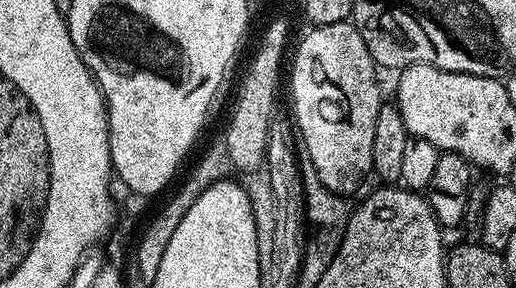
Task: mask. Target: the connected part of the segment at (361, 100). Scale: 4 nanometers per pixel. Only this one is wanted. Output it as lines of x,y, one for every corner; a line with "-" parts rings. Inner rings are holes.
352,23
332,24
331,26
313,26
308,29
310,32
301,40
301,45
297,48
297,53
293,56
293,108
297,111
296,131
307,142
307,150
311,154
311,163
315,165
315,171
319,173
319,178
323,181
323,186
327,190
337,192
340,196
348,197
349,192
353,192
365,180
365,175
370,175
373,166
373,143
375,142
375,118
379,114
383,97
377,89
378,69
373,63
371,54
359,34
359,30
353,27

